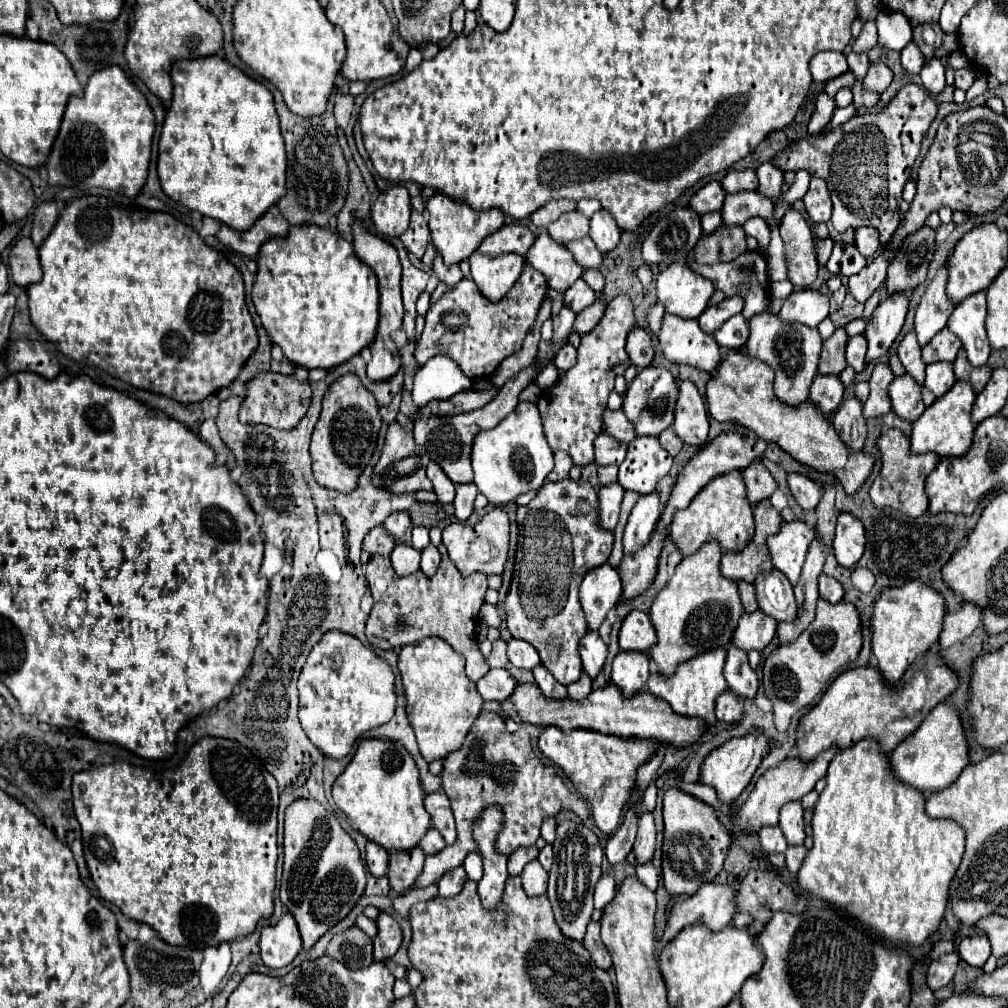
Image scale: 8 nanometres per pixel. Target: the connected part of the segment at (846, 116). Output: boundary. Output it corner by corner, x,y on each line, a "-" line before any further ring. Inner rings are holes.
852,104
852,106
848,106
846,110
836,110
836,112
834,112
834,116
832,116
832,120
828,122
828,126
826,126
826,130
824,130
824,132
832,130
832,128
836,128
836,126
840,126
840,124
846,124
846,122
854,116
854,112
856,112
854,104

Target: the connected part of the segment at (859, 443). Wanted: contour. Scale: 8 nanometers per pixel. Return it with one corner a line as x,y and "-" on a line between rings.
850,398
842,402
832,418
832,424
840,440
850,450
862,450
866,440
866,420
862,416
862,404
858,402
858,398

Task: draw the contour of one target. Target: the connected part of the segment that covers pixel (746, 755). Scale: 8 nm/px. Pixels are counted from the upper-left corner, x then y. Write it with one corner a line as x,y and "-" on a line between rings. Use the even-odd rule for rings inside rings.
760,730
750,732
748,736
742,738
732,738
728,742
724,742
720,748
712,750
700,770
700,784
712,786
718,794
718,800
724,804
734,804
738,800
738,796
742,794
742,790
748,786
748,782
752,780
758,764
762,762
764,754
768,752
770,746
770,738
766,738

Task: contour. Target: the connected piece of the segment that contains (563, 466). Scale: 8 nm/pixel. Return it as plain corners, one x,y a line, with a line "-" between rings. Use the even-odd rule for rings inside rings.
562,450
554,452
554,470
548,474
548,480
556,482
556,480
568,478
570,468
572,468
572,458
566,452
562,452

